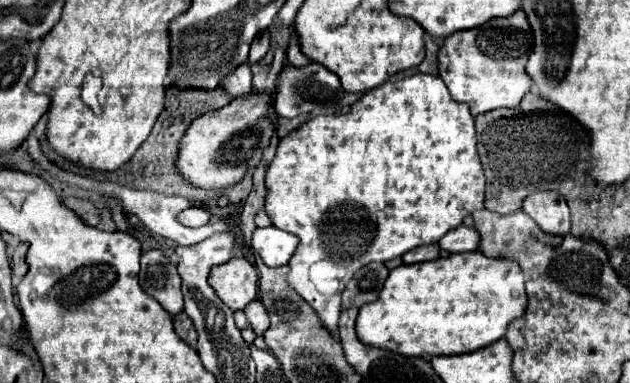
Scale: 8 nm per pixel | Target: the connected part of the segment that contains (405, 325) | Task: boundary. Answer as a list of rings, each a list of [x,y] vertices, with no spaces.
[[[465,252],[465,254],[451,254],[447,258],[437,258],[437,260],[431,260],[431,262],[419,262],[419,264],[403,264],[395,270],[391,270],[389,278],[385,280],[383,284],[383,290],[379,292],[379,298],[371,304],[363,304],[359,308],[359,316],[357,316],[357,338],[363,342],[363,344],[369,344],[373,348],[385,348],[389,352],[397,352],[397,354],[403,354],[403,356],[409,356],[409,358],[425,358],[425,360],[431,360],[435,356],[455,356],[455,354],[467,354],[467,352],[475,352],[483,346],[489,346],[493,344],[495,340],[503,338],[505,336],[505,330],[509,326],[511,320],[519,318],[521,314],[525,312],[525,280],[523,280],[523,274],[521,274],[521,268],[515,260],[505,260],[505,258],[487,258],[485,254],[481,252]]]

